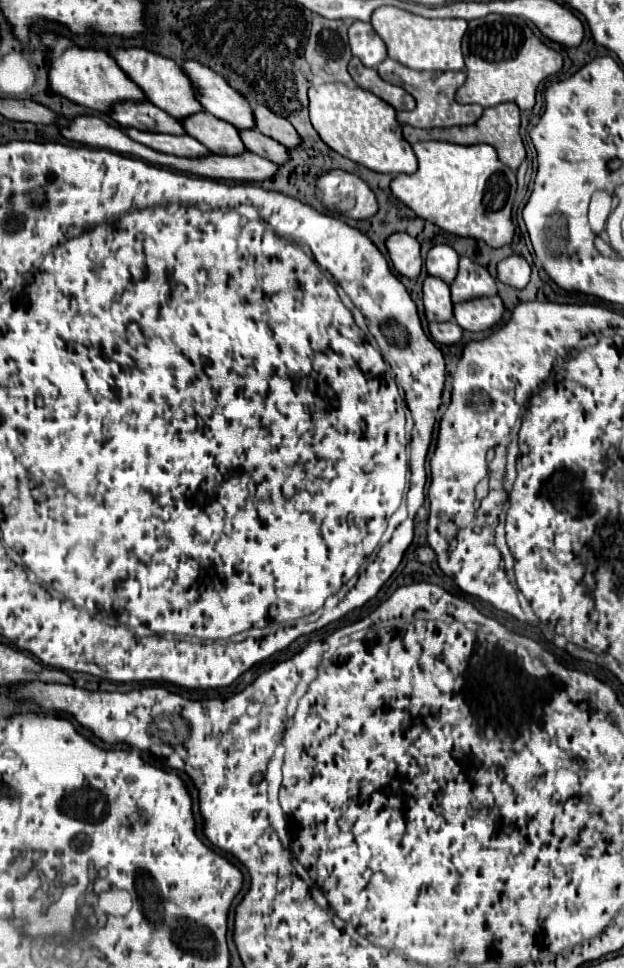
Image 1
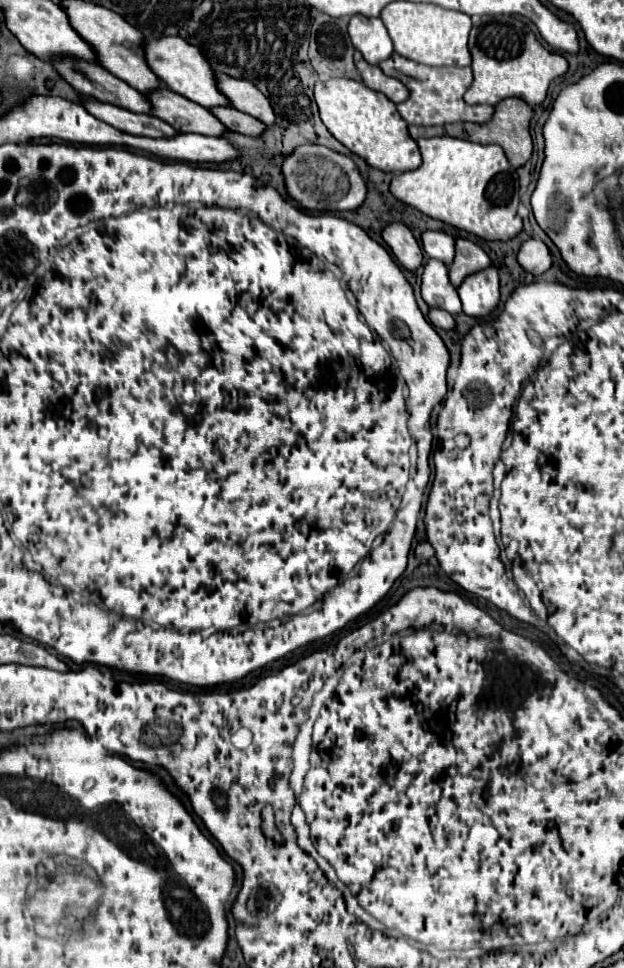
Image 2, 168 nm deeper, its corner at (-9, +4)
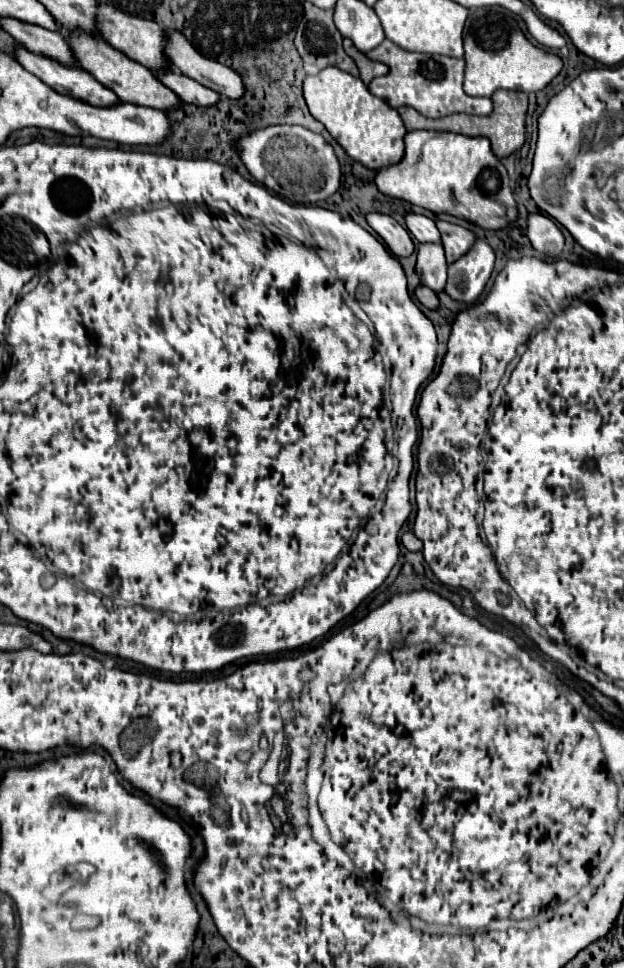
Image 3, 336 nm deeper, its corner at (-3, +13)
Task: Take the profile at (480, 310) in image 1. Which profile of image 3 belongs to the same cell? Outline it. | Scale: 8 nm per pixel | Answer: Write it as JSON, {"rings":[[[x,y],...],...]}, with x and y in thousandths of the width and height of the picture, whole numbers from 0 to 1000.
{"rings":[[[764,246],[748,262],[742,262],[732,271],[720,273],[720,287],[713,302],[736,312],[758,314],[774,302],[793,273],[790,256]]]}

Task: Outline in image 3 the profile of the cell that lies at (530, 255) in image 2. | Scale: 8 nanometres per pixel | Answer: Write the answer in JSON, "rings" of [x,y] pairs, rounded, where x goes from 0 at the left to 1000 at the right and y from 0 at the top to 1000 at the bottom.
{"rings":[[[867,219],[848,221],[845,229],[845,242],[857,258],[877,262],[877,264],[896,264],[905,254],[905,244],[893,229]]]}

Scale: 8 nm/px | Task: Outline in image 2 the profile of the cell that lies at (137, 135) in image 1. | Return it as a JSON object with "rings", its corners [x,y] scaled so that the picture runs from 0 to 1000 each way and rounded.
{"rings":[[[136,102],[133,104],[136,113],[143,117],[149,117],[155,123],[181,129],[184,133],[213,137],[213,139],[232,139],[232,142],[277,142],[277,137],[287,137],[284,133],[277,133],[271,127],[242,121],[242,119],[223,119],[223,117],[210,117],[197,111],[184,111],[175,106],[162,106],[152,102]]]}

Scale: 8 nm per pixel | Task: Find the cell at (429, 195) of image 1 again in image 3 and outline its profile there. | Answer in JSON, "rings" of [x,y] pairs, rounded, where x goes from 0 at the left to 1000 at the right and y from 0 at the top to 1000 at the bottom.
{"rings":[[[694,134],[652,136],[646,165],[607,176],[601,190],[617,202],[745,227],[755,223],[752,229],[780,238],[800,238],[829,227],[829,209],[816,192],[813,176],[790,159],[780,143]]]}

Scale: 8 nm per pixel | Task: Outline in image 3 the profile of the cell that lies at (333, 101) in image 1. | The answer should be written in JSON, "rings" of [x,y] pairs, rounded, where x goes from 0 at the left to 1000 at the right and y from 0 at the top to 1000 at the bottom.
{"rings":[[[518,70],[518,74],[486,83],[486,99],[498,120],[524,132],[559,163],[598,176],[627,171],[646,163],[646,140],[652,134],[643,120],[633,112],[598,99],[579,81],[569,81],[543,70]]]}

